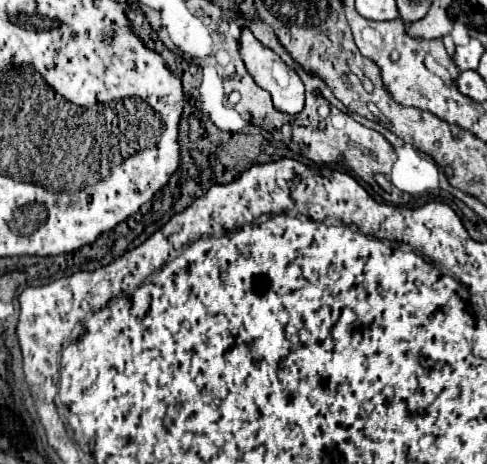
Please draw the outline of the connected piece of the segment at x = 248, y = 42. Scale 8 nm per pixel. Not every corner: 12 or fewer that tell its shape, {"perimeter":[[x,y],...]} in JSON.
{"perimeter":[[248,26],[240,56],[280,112],[304,108],[304,84]]}

